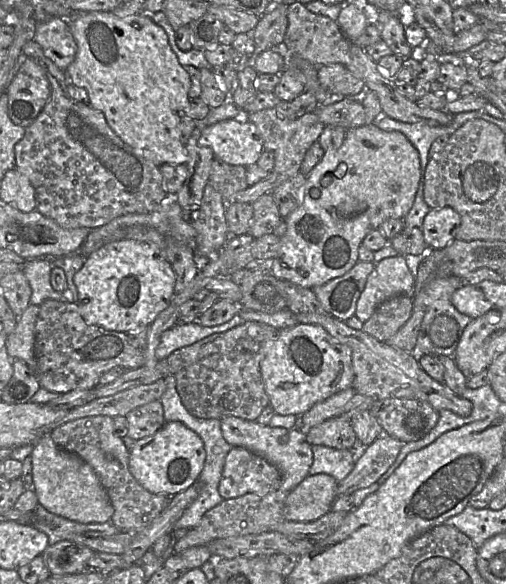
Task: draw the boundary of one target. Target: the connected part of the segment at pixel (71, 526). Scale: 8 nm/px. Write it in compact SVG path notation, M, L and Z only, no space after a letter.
M38 504L36 508L32 511L32 523L21 523L21 524L29 524L34 528L44 532L48 536L49 545L53 545L63 540L70 540L71 536L73 536L74 534L84 533L88 531L99 531L105 534L116 534L117 532L119 532L118 529L111 523L111 521L104 523L75 522L47 511L40 504Z

